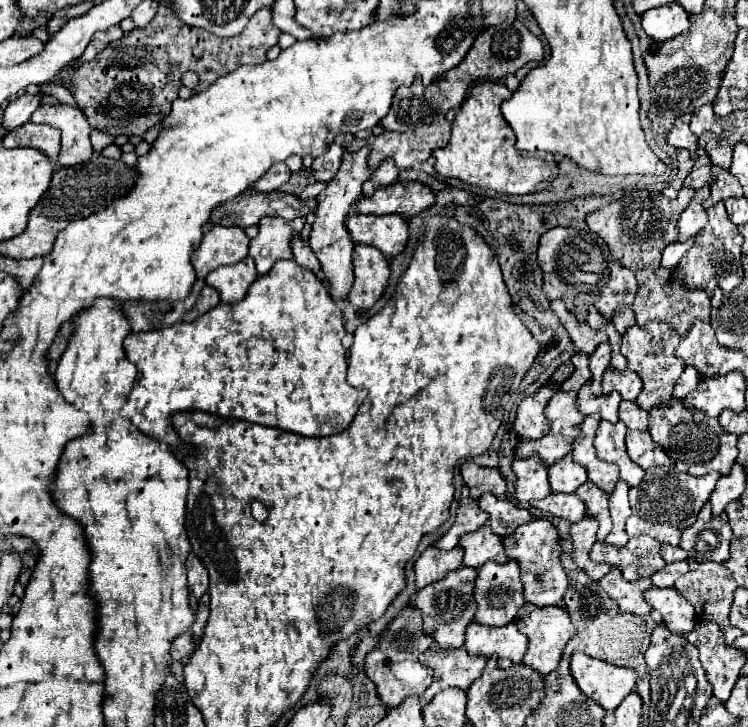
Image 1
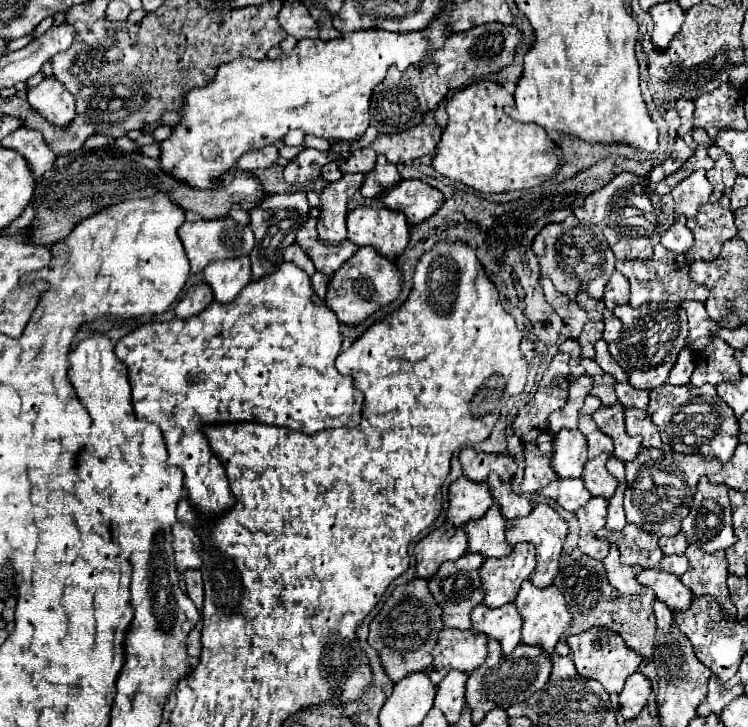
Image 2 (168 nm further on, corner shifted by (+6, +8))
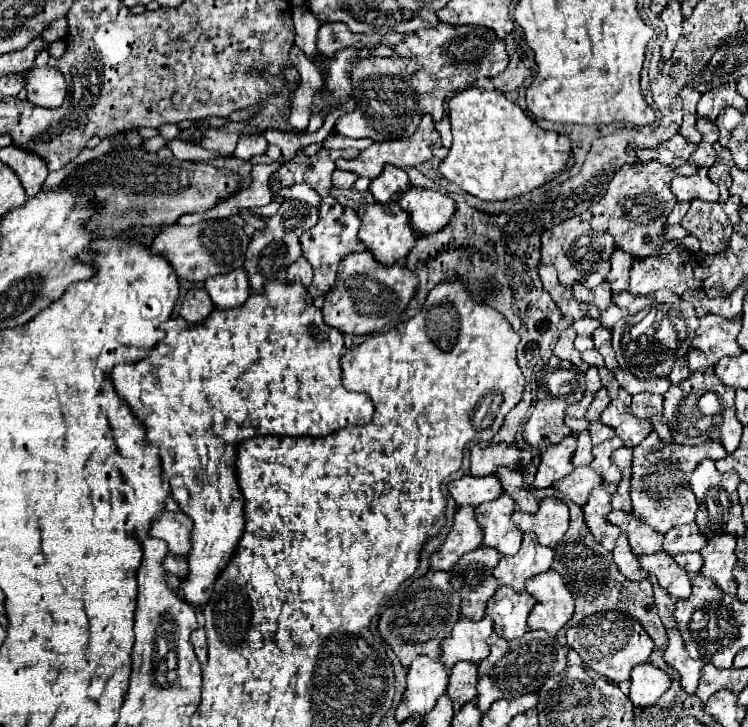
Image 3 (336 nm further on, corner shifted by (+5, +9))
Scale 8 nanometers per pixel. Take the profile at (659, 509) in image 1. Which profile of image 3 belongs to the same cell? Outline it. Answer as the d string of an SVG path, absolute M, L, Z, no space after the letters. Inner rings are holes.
M651 431L649 437L645 437L645 441L641 441L641 445L633 449L633 479L631 479L633 515L643 519L659 533L667 533L673 527L695 521L697 501L689 487L689 477L697 463L701 463L705 457L711 457L715 461L727 457L721 441L703 441L701 445L677 445L677 443L665 445L657 437L657 433Z

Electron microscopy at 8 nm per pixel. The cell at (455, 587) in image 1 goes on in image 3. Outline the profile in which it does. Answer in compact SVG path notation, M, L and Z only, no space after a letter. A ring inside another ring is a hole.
M479 547L465 553L451 569L453 587L461 595L461 615L479 621L485 617L487 601L499 589L493 577L493 567L501 555L493 547Z

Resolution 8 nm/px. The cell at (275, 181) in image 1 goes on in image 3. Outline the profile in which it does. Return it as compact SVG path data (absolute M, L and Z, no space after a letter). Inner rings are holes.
M263 135L261 137L241 137L235 149L235 157L249 161L253 155L265 153L265 149L267 149L267 141Z

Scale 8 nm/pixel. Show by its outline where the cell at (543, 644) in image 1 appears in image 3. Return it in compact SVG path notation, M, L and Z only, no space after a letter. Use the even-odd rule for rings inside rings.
M553 569L531 577L525 583L525 591L535 597L535 607L529 615L531 629L543 629L551 637L559 633L559 629L573 617L573 595L563 583L561 575Z

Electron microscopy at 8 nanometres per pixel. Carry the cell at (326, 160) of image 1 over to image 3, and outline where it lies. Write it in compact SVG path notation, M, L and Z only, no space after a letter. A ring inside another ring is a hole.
M339 169L333 171L333 185L335 185L337 189L349 189L349 187L353 187L353 183L355 183L357 179L359 179L359 177L357 177L355 173L339 171Z

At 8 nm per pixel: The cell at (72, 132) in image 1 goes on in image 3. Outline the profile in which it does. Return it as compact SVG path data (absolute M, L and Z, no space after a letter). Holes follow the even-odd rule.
M35 65L25 73L27 101L39 107L57 109L65 99L63 73L53 65Z

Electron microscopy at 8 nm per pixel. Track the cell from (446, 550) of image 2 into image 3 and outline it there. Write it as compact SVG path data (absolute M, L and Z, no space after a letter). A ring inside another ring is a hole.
M459 507L455 513L455 523L443 543L443 547L433 553L431 569L433 571L449 571L465 553L477 549L481 545L481 527L477 525L473 507Z

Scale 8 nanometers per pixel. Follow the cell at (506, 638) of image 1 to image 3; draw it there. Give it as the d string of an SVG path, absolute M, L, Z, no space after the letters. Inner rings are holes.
M499 587L499 591L489 599L487 615L495 623L495 633L505 639L521 637L527 627L527 617L533 609L533 597L521 591L515 593L509 587Z

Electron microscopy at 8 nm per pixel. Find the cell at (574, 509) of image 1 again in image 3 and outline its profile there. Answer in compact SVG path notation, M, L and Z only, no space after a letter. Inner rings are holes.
M589 465L577 467L571 475L567 475L565 479L561 479L557 483L553 483L553 487L559 493L563 493L565 497L569 497L573 503L577 503L581 507L589 499L589 493L595 485L601 485L601 477Z

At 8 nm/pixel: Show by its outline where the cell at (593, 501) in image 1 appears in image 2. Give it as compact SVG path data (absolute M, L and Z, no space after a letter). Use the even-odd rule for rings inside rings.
M600 454L598 458L588 460L584 466L582 480L584 480L586 490L592 496L604 496L606 500L610 500L616 490L616 480L608 474L606 460L608 460L608 454Z

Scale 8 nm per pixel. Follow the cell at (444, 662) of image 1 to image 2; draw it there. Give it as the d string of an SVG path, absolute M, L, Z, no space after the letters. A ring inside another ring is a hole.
M444 628L432 650L432 664L426 668L428 678L438 684L450 670L472 672L484 664L486 658L486 636L474 632L462 632Z

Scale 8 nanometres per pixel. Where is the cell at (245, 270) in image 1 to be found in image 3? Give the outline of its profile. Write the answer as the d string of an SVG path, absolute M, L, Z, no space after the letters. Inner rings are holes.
M235 269L225 275L209 277L205 281L205 289L217 309L241 307L247 301L247 297L251 295L245 269Z

